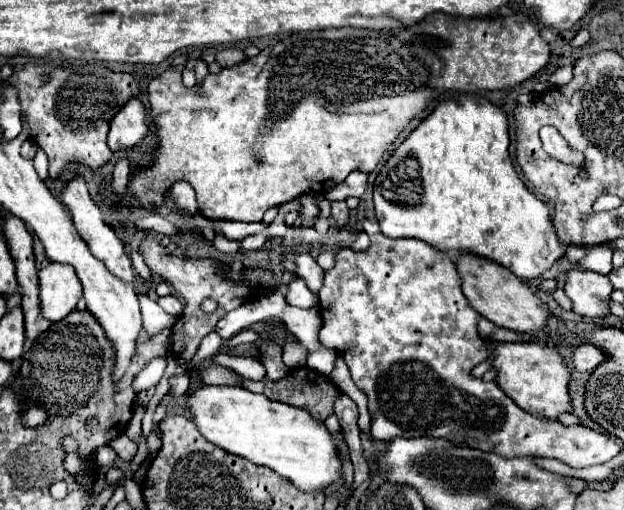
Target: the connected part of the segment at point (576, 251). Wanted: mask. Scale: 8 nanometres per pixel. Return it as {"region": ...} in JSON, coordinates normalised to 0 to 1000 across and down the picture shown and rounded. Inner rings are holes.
{"region":[[[909,482],[909,510],[912,514],[918,514],[918,518],[925,518],[934,502],[941,502],[947,490],[950,490],[954,482]]]}

